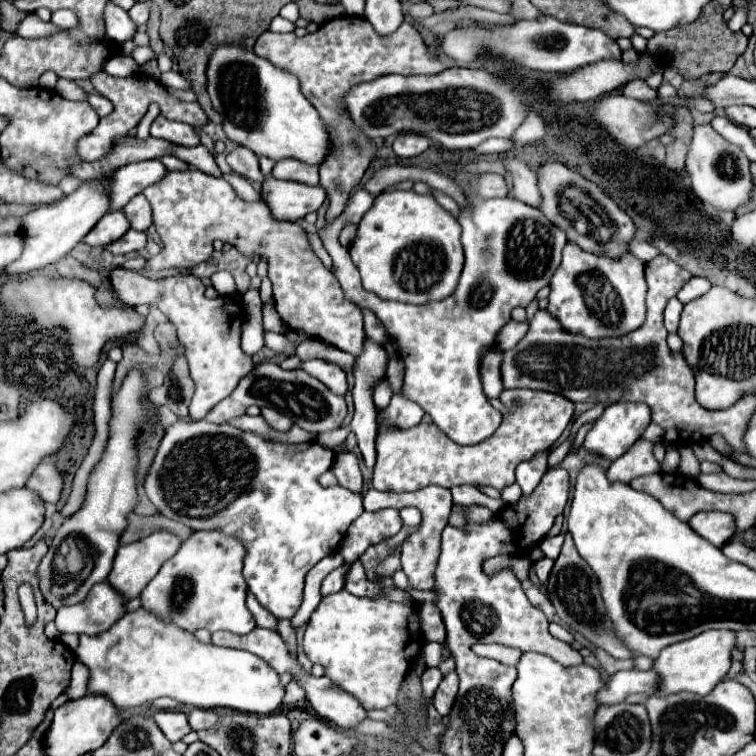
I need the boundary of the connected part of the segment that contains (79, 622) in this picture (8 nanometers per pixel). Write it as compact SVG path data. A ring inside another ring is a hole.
M99 582L81 604L59 608L55 624L61 634L101 634L123 618L125 604L127 598L119 590L115 590L109 582Z

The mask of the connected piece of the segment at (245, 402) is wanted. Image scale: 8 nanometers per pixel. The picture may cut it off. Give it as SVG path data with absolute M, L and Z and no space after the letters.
M261 362L257 364L249 376L245 376L239 386L223 400L219 402L207 416L209 422L223 424L229 422L231 418L243 416L249 406L271 406L277 408L279 412L287 414L295 424L299 424L303 430L311 434L323 434L329 430L335 430L341 426L341 422L347 416L347 404L345 398L333 394L323 382L317 378L309 376L303 370L283 370L281 366L273 362Z

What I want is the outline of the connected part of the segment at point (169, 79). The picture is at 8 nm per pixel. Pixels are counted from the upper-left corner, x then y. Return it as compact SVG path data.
M171 72L171 74L165 74L165 82L161 82L163 86L169 86L169 88L181 88L181 90L189 90L189 82L177 74L177 72Z

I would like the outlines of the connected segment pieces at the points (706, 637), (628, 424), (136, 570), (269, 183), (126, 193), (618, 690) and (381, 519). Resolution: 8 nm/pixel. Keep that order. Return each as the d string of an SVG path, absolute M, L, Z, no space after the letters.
M709 630L701 632L693 640L685 640L681 644L673 644L661 650L661 656L655 660L655 670L661 674L661 688L657 696L677 694L677 692L693 692L705 696L715 688L719 680L731 668L731 650L735 648L735 632L733 630Z
M617 402L607 406L605 412L597 418L583 446L591 454L603 456L607 460L617 460L641 438L649 422L651 412L645 404Z
M159 530L159 532L153 532L153 536L147 536L147 538L139 540L139 542L133 542L133 544L127 544L127 546L119 546L115 562L113 562L113 570L109 572L107 580L115 588L121 588L121 592L125 592L125 596L135 598L135 596L141 594L145 584L149 584L155 578L155 574L159 572L163 562L169 560L181 548L181 544L183 544L181 538L177 538L175 534Z
M267 176L261 194L273 216L287 222L295 222L299 218L305 218L309 212L317 212L327 198L321 184L309 186L293 180L277 180L273 176Z
M141 160L125 164L115 172L115 178L109 182L111 212L121 210L135 194L141 194L143 188L155 184L167 174L167 168L161 160Z
M621 670L607 680L607 688L597 694L599 704L617 704L631 694L651 696L659 688L659 676L655 670Z
M397 510L364 511L347 530L345 540L339 546L339 554L345 562L355 562L371 544L373 538L389 538L401 530L401 518Z

